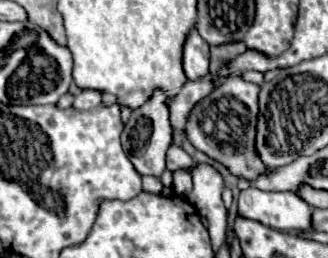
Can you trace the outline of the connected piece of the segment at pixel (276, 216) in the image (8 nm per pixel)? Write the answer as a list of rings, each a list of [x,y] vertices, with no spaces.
[[[254,186],[240,192],[238,214],[282,232],[312,230],[312,206],[294,192],[262,192]]]

